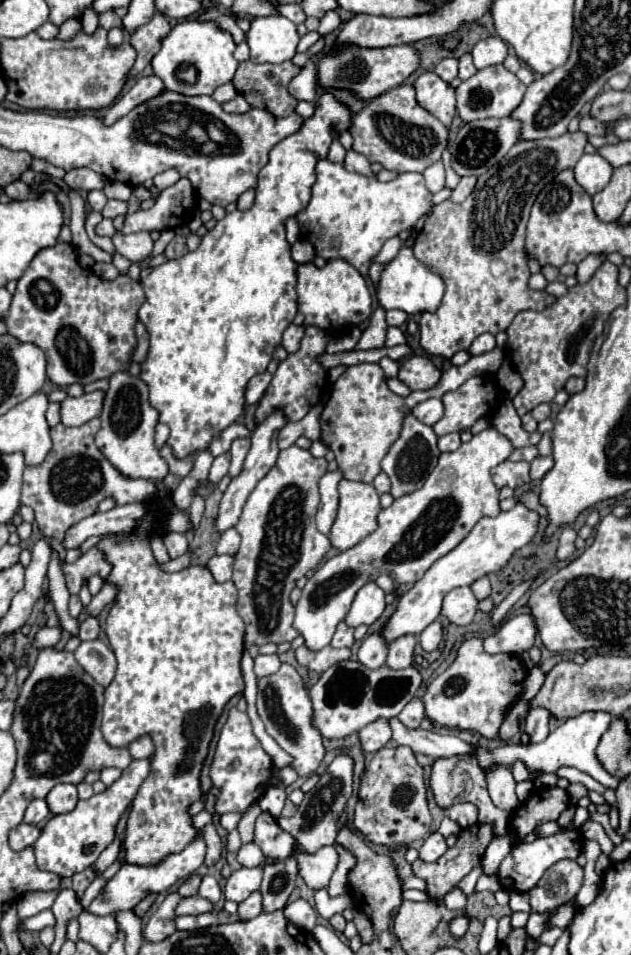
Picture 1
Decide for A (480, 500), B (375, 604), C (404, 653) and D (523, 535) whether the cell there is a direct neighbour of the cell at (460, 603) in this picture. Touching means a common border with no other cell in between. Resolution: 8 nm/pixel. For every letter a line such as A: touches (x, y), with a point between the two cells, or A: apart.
A: apart
B: apart
C: apart
D: touches (448, 592)

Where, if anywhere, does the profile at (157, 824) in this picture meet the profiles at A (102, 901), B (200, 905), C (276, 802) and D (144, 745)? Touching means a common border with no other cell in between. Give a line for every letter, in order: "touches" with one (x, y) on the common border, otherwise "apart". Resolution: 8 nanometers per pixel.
A: touches (163, 855)
B: apart
C: apart
D: touches (142, 736)

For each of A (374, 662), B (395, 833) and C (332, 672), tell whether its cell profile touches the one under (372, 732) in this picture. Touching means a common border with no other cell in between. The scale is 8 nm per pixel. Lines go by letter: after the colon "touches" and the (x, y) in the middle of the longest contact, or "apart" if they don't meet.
A: apart
B: touches (381, 748)
C: touches (371, 722)

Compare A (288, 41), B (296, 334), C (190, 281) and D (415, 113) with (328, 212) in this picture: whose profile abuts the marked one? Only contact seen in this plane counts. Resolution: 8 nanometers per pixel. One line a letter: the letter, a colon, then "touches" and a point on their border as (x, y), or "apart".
A: apart
B: apart
C: touches (311, 186)
D: touches (410, 171)

